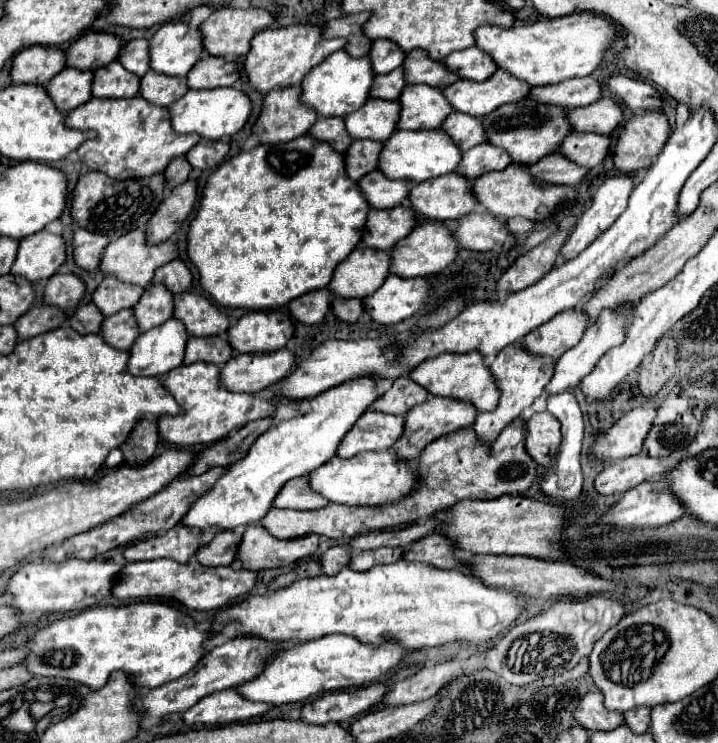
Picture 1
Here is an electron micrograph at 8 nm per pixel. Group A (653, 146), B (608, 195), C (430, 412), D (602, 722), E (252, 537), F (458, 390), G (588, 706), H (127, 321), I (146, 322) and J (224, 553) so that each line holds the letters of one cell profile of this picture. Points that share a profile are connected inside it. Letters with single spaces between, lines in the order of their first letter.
A
B
C
D G
E
F
H
I
J

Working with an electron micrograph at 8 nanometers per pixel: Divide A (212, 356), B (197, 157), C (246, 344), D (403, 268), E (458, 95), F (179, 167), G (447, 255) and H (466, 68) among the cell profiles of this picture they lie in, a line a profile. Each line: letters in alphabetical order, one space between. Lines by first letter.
A
B
C
D G
E
F
H

